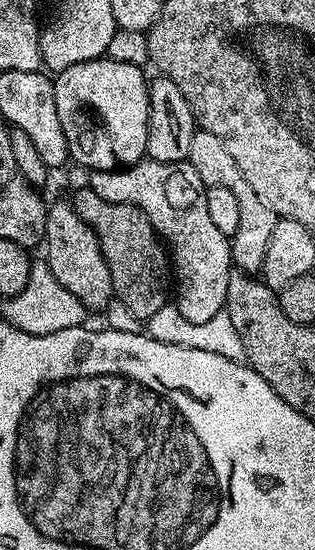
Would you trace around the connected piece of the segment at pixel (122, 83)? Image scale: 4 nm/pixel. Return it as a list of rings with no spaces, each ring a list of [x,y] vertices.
[[[103,58],[76,62],[76,66],[68,66],[68,70],[53,77],[56,114],[60,114],[60,126],[73,163],[83,164],[86,170],[108,172],[119,166],[137,164],[146,156],[150,129],[150,85],[144,72],[141,67],[128,62]]]

